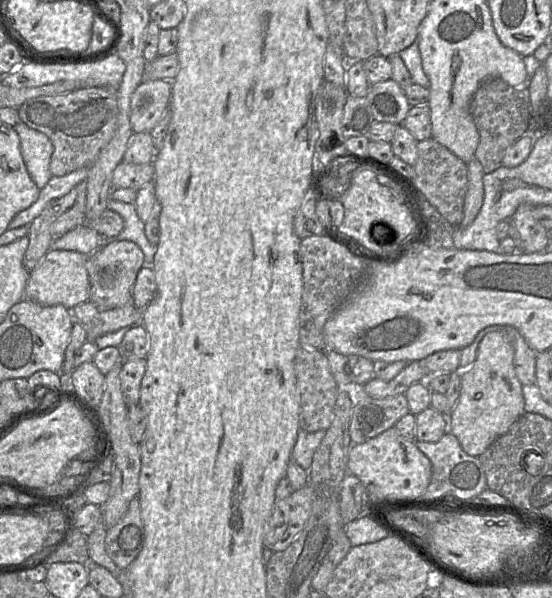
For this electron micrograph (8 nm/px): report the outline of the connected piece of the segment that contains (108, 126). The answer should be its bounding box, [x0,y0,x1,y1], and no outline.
[19,88,118,176]

